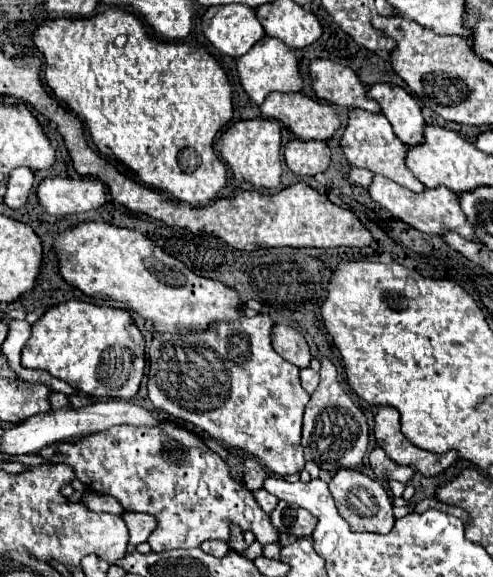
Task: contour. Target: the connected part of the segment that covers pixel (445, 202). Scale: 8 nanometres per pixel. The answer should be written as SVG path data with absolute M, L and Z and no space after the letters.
M375 176L373 184L369 186L369 194L375 202L379 202L383 208L387 208L391 214L395 214L399 220L407 222L409 226L425 232L425 234L447 234L447 232L457 232L461 234L465 240L475 240L475 232L473 226L467 222L463 210L461 210L461 202L459 196L447 188L433 188L433 190L425 190L423 194L415 194L399 184L395 184L393 180L385 178L385 176Z

